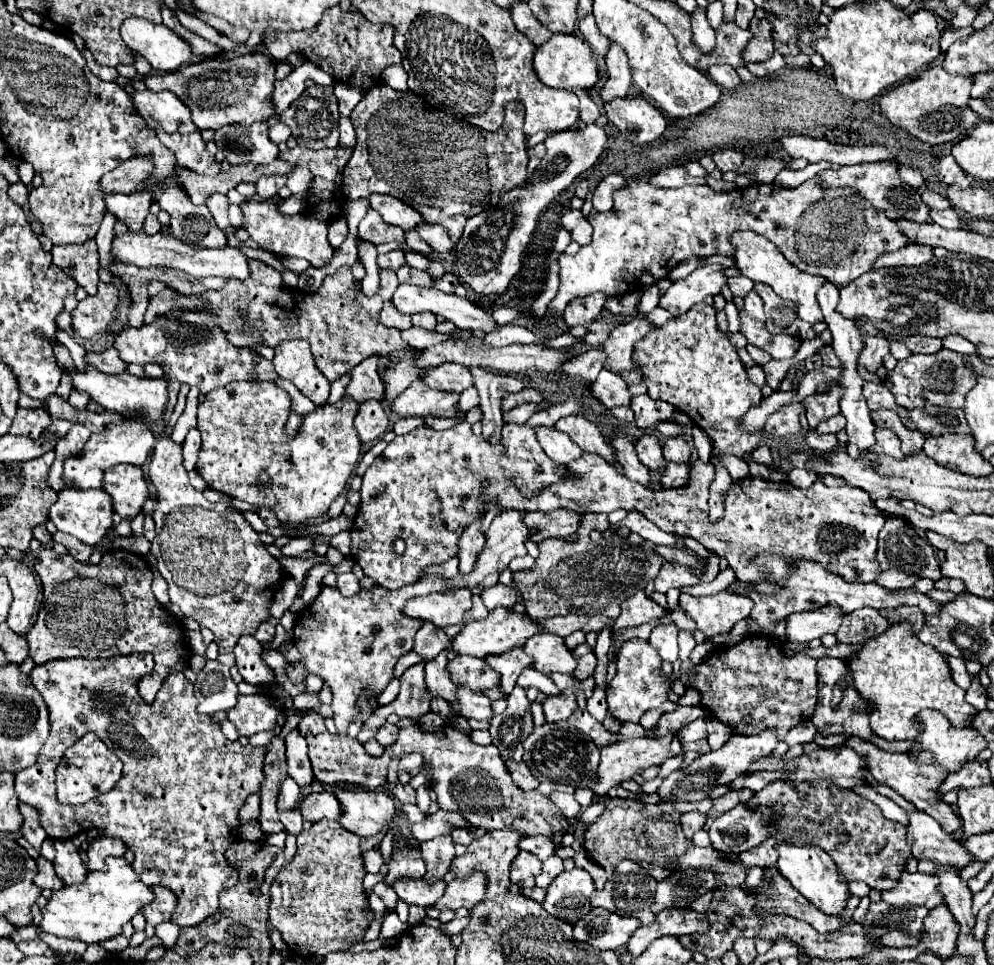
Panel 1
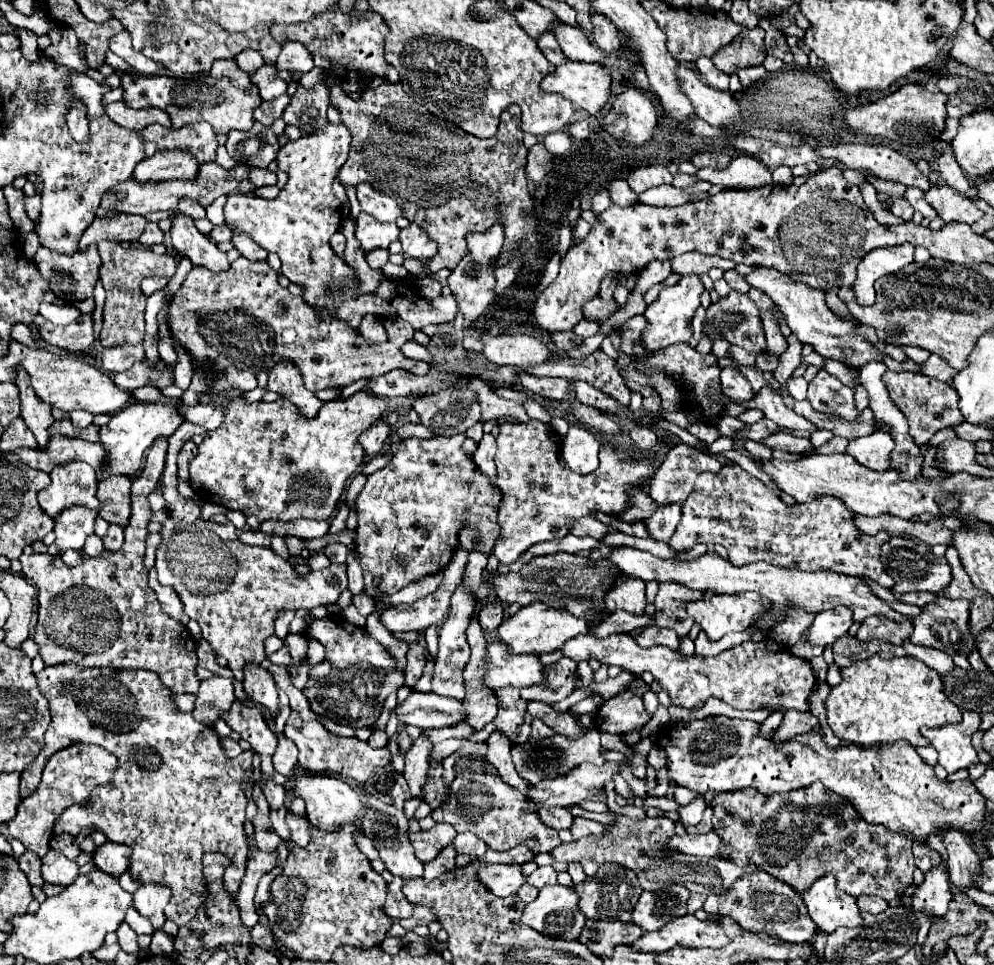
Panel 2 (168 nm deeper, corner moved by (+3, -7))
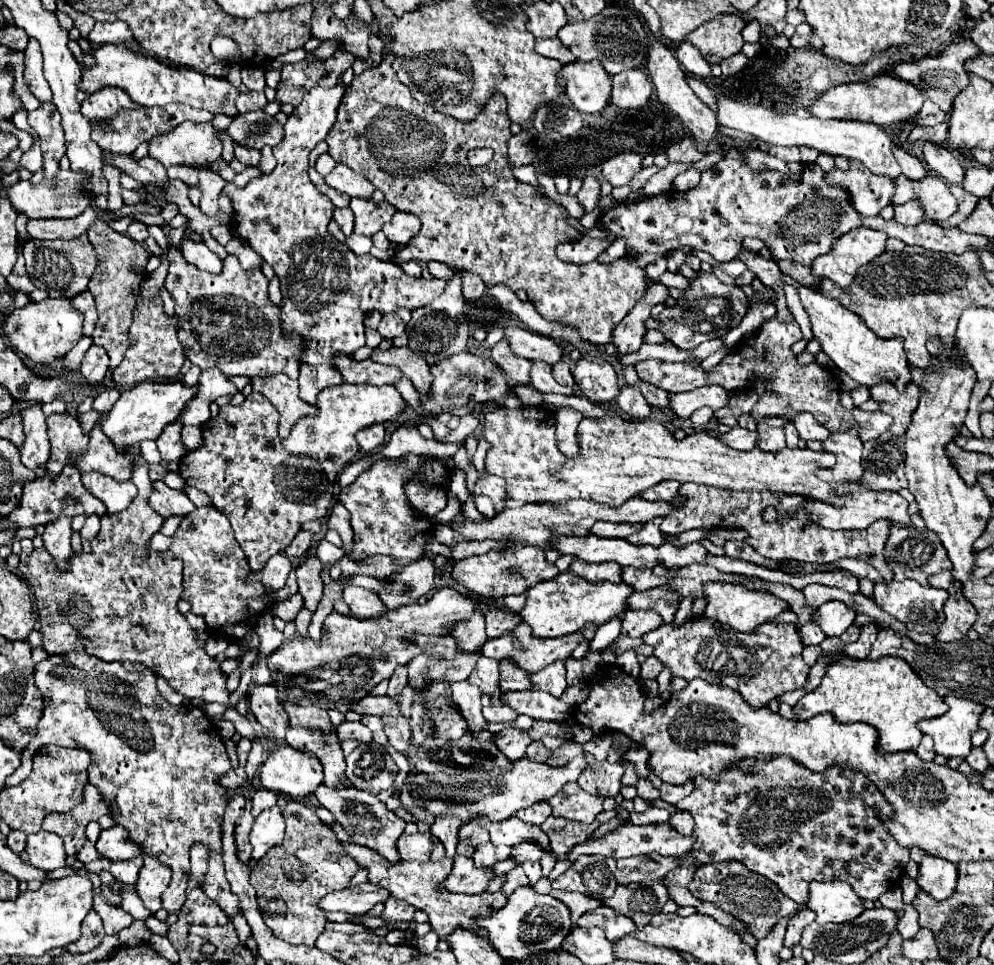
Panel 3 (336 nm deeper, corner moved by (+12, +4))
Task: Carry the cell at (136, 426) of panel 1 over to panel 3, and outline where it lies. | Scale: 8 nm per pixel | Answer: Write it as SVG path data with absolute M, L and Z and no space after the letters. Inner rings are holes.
M141 382L131 390L125 390L111 408L109 418L103 422L103 432L115 442L119 450L131 448L143 440L155 440L163 428L179 418L187 408L187 402L197 394L199 386L185 386L183 382Z

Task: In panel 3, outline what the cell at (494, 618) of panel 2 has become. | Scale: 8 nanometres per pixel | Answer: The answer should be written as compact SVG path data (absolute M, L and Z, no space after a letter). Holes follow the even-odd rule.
M475 610L471 620L449 626L447 634L451 634L459 642L459 650L477 650L487 640L483 612Z

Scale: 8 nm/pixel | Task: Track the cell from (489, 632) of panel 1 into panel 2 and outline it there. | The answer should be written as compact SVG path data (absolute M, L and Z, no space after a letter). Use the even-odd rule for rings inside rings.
M532 603L528 607L522 607L518 611L518 615L504 619L496 631L498 631L498 641L508 647L508 653L550 653L550 651L560 649L564 645L564 641L568 641L580 633L586 633L588 625L602 617L604 615L598 615L594 611L588 617L574 617L568 611L552 609L542 603Z

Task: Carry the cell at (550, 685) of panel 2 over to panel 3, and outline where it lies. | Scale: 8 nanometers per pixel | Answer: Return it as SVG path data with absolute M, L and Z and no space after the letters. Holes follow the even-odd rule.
M507 660L499 664L499 688L505 692L511 690L527 690L529 684L529 672L515 666L515 662Z

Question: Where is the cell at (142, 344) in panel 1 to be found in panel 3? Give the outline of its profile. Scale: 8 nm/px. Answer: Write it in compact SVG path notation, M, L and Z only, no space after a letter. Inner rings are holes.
M93 344L85 352L85 356L81 360L81 366L79 366L83 382L87 382L87 386L97 386L99 382L103 382L107 366L109 366L109 358L107 358L105 350L101 346Z

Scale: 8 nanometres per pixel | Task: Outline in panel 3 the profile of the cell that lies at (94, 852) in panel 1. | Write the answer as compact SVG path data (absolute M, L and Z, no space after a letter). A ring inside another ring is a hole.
M115 824L113 828L101 830L101 836L97 840L97 852L111 862L141 856L139 846L135 846L135 842L127 838L127 830L123 830L123 826L119 824Z

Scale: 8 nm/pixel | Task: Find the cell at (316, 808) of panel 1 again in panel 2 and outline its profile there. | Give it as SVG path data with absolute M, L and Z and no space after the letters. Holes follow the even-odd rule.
M288 811L286 823L290 827L290 841L294 841L300 847L308 845L308 841L310 841L310 821L304 815L296 815L296 813Z

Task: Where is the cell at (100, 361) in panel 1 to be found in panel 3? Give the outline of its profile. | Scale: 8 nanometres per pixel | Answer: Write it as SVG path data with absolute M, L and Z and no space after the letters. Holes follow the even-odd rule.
M137 296L135 314L129 328L131 342L123 362L113 370L113 382L131 388L145 380L169 380L179 376L185 362L185 354L183 354L183 346L177 340L177 328L179 324L175 322L175 316L165 314L161 298Z

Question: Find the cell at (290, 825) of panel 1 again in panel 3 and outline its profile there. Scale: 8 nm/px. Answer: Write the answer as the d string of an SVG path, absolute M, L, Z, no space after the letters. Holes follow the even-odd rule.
M261 788L261 790L255 790L255 794L251 796L251 802L253 802L251 814L257 818L263 810L267 810L267 808L271 808L271 806L277 804L277 794Z

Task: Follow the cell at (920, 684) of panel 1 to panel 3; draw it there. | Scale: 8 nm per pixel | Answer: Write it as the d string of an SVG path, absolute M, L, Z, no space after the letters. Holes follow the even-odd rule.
M843 656L839 662L827 668L819 688L805 694L793 706L793 712L797 720L807 720L821 712L831 712L841 724L865 722L879 734L877 750L891 754L915 750L923 736L923 732L917 728L917 722L945 714L947 704L935 690L927 688L923 680L911 670L911 666L901 658L853 660Z

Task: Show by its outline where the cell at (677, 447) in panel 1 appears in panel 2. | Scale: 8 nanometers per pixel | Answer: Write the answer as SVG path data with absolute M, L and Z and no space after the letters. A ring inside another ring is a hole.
M678 443L668 451L662 465L656 469L650 483L650 497L660 505L684 501L692 491L698 473L716 471L722 467L724 463L720 463L718 459L694 447Z

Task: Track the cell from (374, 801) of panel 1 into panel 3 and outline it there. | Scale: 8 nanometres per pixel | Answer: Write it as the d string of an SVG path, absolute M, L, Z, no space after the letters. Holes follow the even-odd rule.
M283 744L269 752L259 770L259 782L263 788L283 792L289 798L305 798L323 784L323 768L313 754Z

